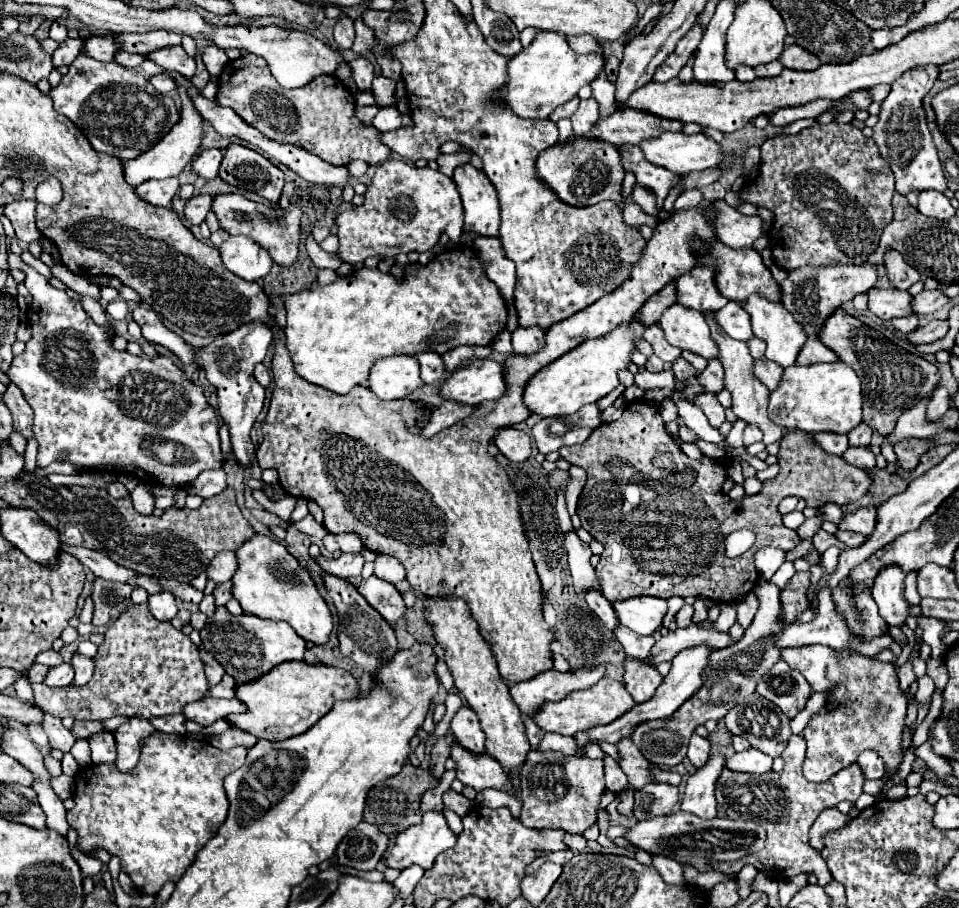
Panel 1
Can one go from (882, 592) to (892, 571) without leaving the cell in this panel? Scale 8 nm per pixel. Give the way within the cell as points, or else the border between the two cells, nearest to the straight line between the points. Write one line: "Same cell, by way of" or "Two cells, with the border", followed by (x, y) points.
Same cell, by way of (879, 589)

